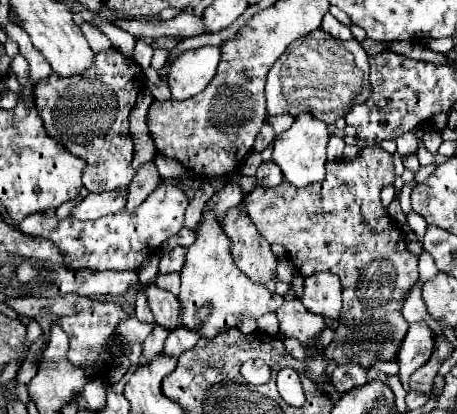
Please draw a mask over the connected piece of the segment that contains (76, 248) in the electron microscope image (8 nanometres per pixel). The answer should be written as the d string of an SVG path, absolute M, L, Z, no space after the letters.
M157 186L147 200L135 208L123 208L117 214L101 216L97 220L61 220L35 212L17 226L27 236L39 236L51 240L65 256L63 266L67 270L137 270L149 258L153 248L159 248L167 238L175 236L183 228L183 214L189 204L187 194L177 186Z

